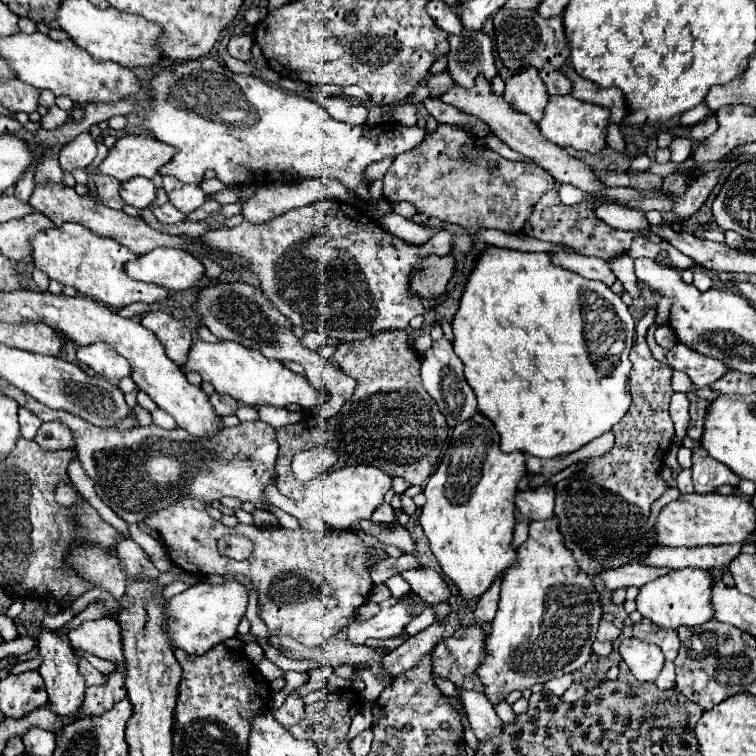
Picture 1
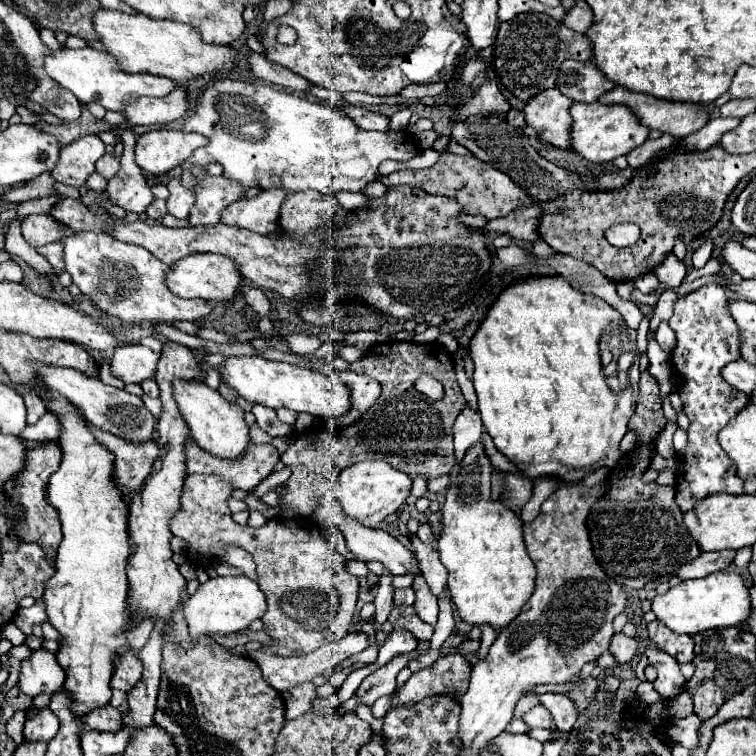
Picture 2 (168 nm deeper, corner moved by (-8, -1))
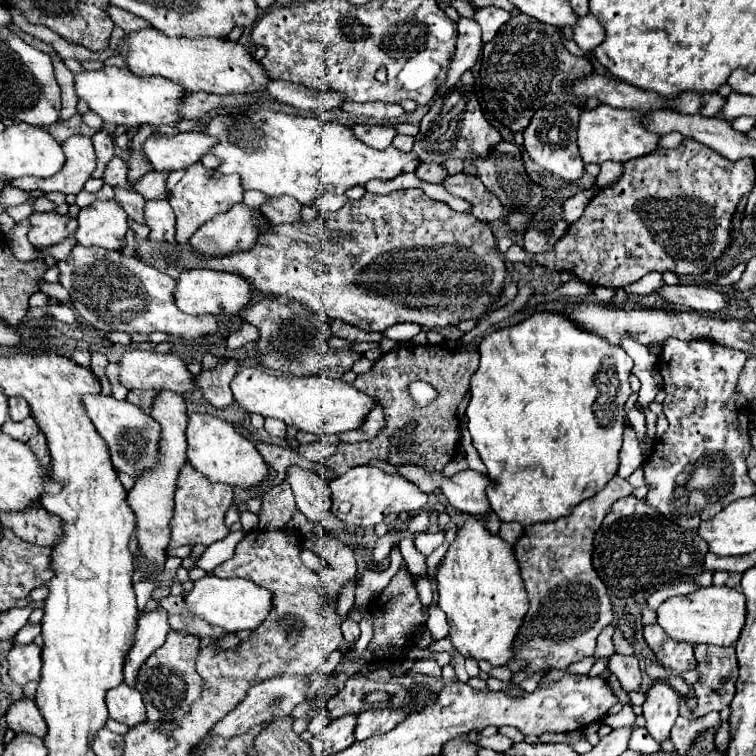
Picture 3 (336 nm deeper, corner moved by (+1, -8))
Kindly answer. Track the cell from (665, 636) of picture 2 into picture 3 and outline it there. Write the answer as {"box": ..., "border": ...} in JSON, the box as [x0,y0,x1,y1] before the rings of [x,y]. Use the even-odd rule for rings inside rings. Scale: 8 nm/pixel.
{"box":[643,626,697,674],"border":[[[645,626],[643,628],[645,642],[657,656],[659,664],[665,668],[671,668],[673,672],[681,674],[685,670],[693,670],[697,666],[697,660],[693,656],[693,646],[687,642],[675,642],[671,640],[661,626]]]}

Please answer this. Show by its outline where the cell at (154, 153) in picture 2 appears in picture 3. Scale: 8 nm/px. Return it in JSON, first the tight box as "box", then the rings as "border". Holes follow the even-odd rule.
{"box":[143,132,215,172],"border":[[[183,132],[175,136],[153,134],[145,140],[143,152],[157,172],[185,170],[199,162],[215,146],[215,138],[203,132]]]}

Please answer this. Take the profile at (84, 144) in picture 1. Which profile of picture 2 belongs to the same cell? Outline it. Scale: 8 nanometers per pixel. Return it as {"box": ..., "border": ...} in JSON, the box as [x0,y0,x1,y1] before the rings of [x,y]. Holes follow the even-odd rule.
{"box":[52,135,106,189],"border":[[[82,135],[62,147],[60,161],[52,171],[52,177],[59,183],[78,189],[94,173],[94,165],[104,153],[106,149],[98,135]]]}

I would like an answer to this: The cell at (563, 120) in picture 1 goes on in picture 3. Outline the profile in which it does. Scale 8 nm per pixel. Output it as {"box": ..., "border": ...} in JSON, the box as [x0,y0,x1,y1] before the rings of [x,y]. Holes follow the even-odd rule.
{"box":[577,104,659,164],"border":[[[599,104],[595,110],[581,110],[577,126],[577,146],[585,164],[603,164],[605,160],[627,162],[653,152],[657,148],[657,142],[659,136],[643,128],[639,112],[635,110],[619,110],[603,104]]]}

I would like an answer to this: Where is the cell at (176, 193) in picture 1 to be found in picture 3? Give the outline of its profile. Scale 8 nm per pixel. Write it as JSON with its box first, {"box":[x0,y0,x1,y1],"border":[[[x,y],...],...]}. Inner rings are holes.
{"box":[145,200,175,242],"border":[[[149,200],[145,204],[145,222],[151,228],[149,238],[155,242],[175,242],[175,214],[171,204],[163,200]]]}

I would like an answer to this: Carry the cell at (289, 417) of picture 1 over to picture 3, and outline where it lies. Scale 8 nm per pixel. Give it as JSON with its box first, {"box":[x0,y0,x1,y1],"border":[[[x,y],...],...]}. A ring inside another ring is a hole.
{"box":[265,418,287,438],"border":[[[265,418],[265,430],[269,432],[269,436],[285,438],[287,426],[285,426],[285,422],[279,422],[279,420],[273,420],[273,418]]]}

